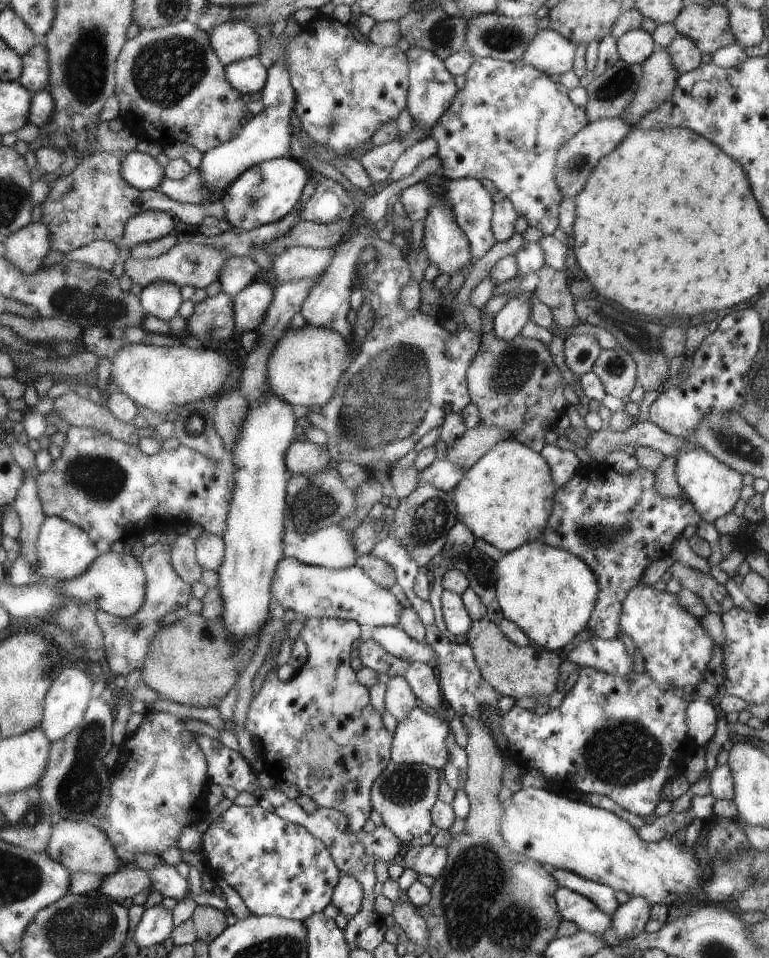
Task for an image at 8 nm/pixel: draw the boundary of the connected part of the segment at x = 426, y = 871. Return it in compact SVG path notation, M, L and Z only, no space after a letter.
M434 844L410 848L404 856L404 868L412 868L418 875L438 878L446 867L447 850Z

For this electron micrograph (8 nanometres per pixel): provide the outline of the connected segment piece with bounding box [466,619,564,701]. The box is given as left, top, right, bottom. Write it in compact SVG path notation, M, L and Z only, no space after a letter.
M487 619L478 620L473 622L470 626L470 632L466 634L466 640L468 645L472 648L474 654L475 664L481 673L485 682L488 682L494 691L500 695L500 697L512 697L516 701L522 698L539 698L540 696L550 696L556 686L558 686L558 676L560 676L560 666L564 657L559 652L553 652L539 649L538 646L530 644L529 646L517 646L516 643L510 642L506 639L506 636L501 632L501 628L494 622L489 622Z

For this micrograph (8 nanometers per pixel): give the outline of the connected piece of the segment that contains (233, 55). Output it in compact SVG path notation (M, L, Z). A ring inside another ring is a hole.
M230 20L216 26L209 36L213 50L225 66L246 58L259 57L261 53L259 35L252 26L240 20Z

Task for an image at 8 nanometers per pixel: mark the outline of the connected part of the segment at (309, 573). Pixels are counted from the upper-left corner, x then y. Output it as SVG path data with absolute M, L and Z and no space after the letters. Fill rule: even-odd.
M284 557L274 572L273 596L285 611L293 610L298 617L336 618L371 627L396 628L404 606L398 598L372 578L361 567L330 569L308 565L296 558Z

